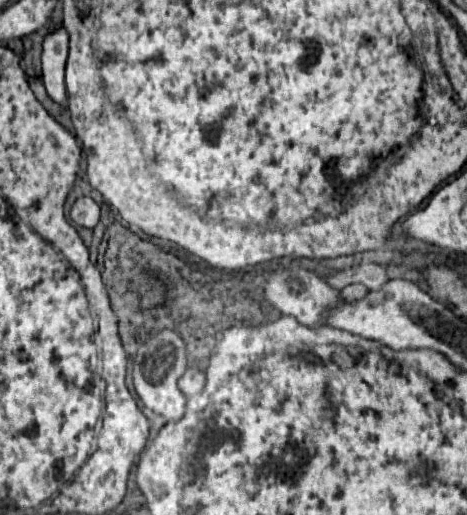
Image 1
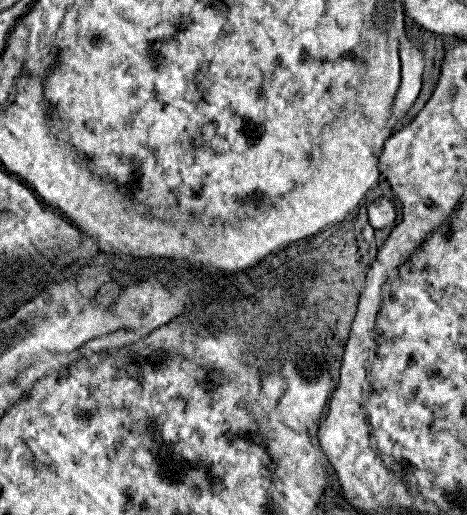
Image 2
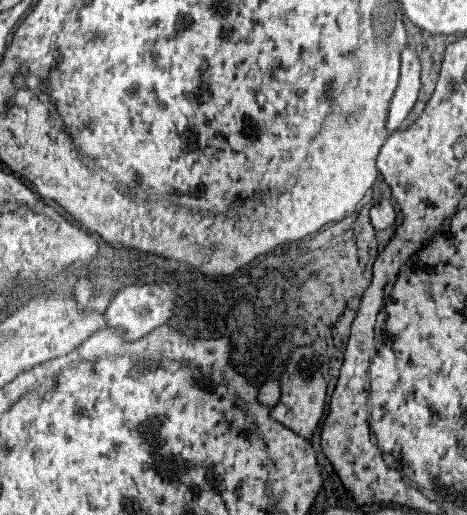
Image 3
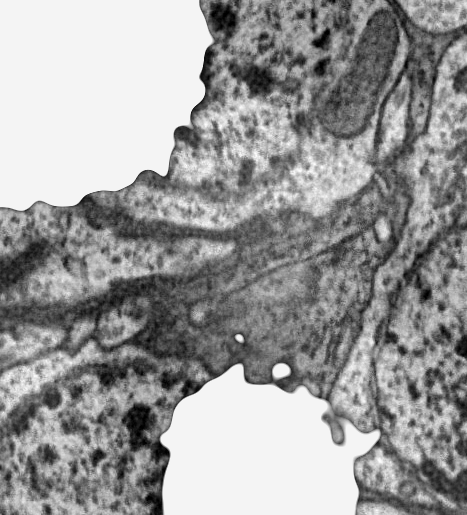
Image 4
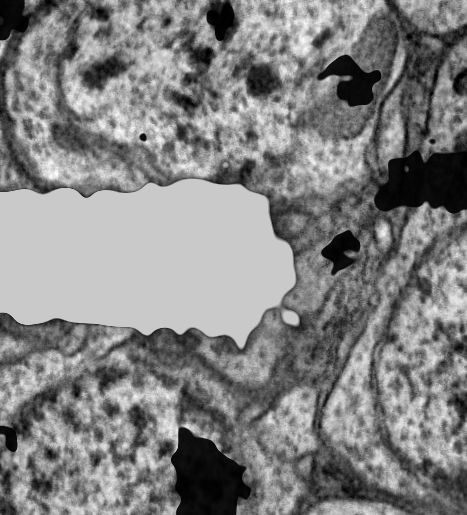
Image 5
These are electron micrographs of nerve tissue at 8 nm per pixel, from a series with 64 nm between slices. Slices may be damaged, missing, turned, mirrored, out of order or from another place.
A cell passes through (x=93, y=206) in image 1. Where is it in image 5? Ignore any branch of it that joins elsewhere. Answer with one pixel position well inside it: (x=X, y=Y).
(x=383, y=236)

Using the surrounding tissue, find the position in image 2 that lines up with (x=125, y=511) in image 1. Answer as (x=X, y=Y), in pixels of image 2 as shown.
(x=341, y=511)

